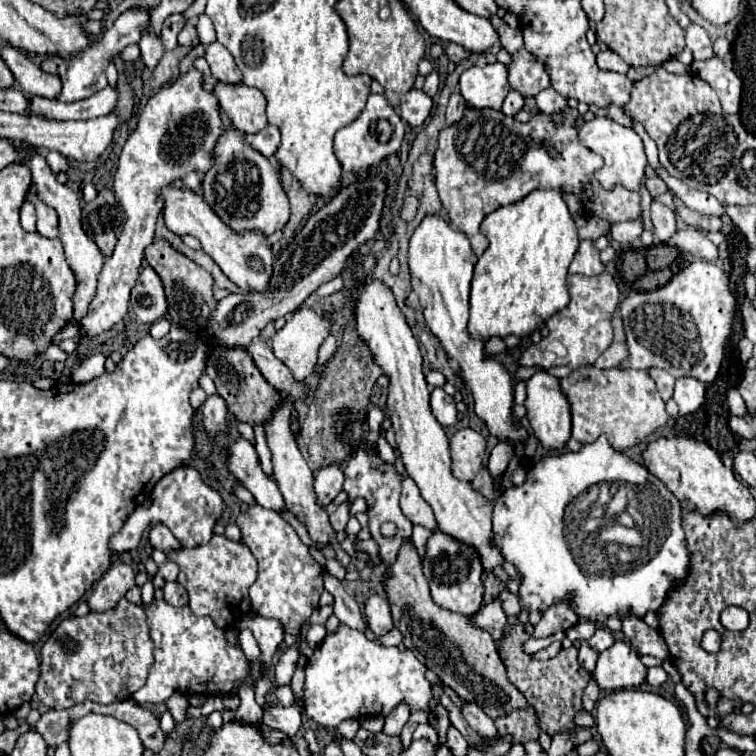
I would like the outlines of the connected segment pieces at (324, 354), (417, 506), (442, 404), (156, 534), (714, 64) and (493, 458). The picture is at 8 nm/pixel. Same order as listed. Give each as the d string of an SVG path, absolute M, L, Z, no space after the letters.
M331 334L331 336L325 338L325 342L323 342L321 348L319 348L319 360L317 360L317 366L315 366L315 374L321 372L321 368L327 364L327 360L333 356L335 348L337 348L337 340L335 340L335 336Z
M411 478L403 480L403 492L401 492L401 510L403 514L413 522L419 524L427 530L437 530L437 520L433 516L433 510L429 508L429 504L421 498L419 488L413 484Z
M435 388L431 392L431 410L441 426L453 426L457 422L455 400L443 392L443 388Z
M155 524L151 528L151 534L149 534L149 542L153 544L153 548L161 550L161 552L169 552L173 548L179 548L179 542L175 540L175 536L171 534L171 530L163 524Z
M713 56L709 60L697 60L697 76L701 76L717 92L727 114L739 112L741 80L731 68L727 68L717 56Z
M497 444L497 446L491 450L489 464L487 464L487 470L489 470L491 478L497 478L497 476L505 474L511 458L513 458L513 448L511 448L509 444Z

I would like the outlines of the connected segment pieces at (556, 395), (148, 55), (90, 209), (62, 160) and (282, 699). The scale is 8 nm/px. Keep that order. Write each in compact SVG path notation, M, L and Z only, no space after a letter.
M535 372L527 380L525 408L527 408L527 418L531 422L531 428L539 438L539 442L551 452L565 450L571 438L571 414L569 414L569 402L565 394L559 390L559 380L553 376L547 376L547 372Z
M149 28L147 34L141 38L139 48L141 48L141 58L149 70L153 70L157 66L157 62L161 60L161 56L165 54L163 38L161 38L161 34L155 34L153 28Z
M101 190L93 202L83 206L81 222L87 236L101 248L103 256L109 258L125 224L125 214L115 194L111 190Z
M47 152L45 160L47 160L47 164L49 164L49 168L51 168L51 172L53 172L53 174L69 172L69 168L71 168L69 160L67 160L61 152Z
M277 686L275 688L275 696L277 696L277 700L279 700L281 706L291 706L295 702L291 686Z

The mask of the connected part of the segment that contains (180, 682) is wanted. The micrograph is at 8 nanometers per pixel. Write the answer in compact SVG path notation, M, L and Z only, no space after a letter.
M133 586L125 598L145 610L149 636L155 646L155 662L149 668L147 682L131 696L137 704L163 704L173 692L181 692L185 696L225 696L231 694L237 684L255 676L253 662L243 654L239 644L227 642L223 630L217 628L209 616L195 616L189 606L171 606L165 600L153 600L145 606L139 586Z

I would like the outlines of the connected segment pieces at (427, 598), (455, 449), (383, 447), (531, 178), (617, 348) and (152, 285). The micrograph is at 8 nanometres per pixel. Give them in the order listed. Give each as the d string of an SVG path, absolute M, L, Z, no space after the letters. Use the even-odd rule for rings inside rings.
M407 542L405 548L401 548L397 562L391 566L391 578L387 578L387 582L385 582L385 592L387 592L391 612L393 612L395 628L399 628L403 632L403 644L409 650L413 650L417 654L417 660L421 660L429 670L433 670L443 680L445 686L455 690L459 694L459 698L475 702L479 708L483 708L483 712L489 718L505 716L505 712L511 712L513 708L525 708L527 700L509 682L503 658L499 656L499 644L493 640L493 636L489 632L485 632L483 628L477 628L473 624L471 616L461 616L461 614L449 612L433 602L431 592L429 592L429 582L425 580L425 576L421 572L421 560L411 542Z
M461 428L451 438L451 460L453 460L453 474L459 480L471 482L475 474L483 468L483 456L485 456L485 438L471 430Z
M381 427L379 429L377 448L379 448L379 454L381 454L381 458L383 458L385 462L395 462L395 452L393 452L393 448L389 446L389 442L387 442L385 438L385 432Z
M469 108L457 124L441 130L433 162L435 186L449 222L469 238L477 256L489 246L489 240L479 230L481 220L489 212L513 204L537 188L573 192L581 198L587 216L591 214L609 222L635 220L641 214L637 192L625 192L625 188L605 192L593 178L593 172L601 168L601 156L579 144L577 128L573 126L577 116L575 108L565 108L561 114L537 114L527 124L521 124L499 110L485 108L473 112ZM557 120L563 120L563 124L555 126ZM501 158L509 158L509 166L501 166Z
M619 314L613 316L613 344L597 358L597 362L593 364L595 368L601 368L601 370L607 370L607 368L615 368L621 360L625 360L627 356L627 346L625 346L625 332L623 332L623 324L621 324L621 318Z
M151 266L141 270L139 282L131 292L131 308L145 324L153 324L167 312L167 298L161 278Z

